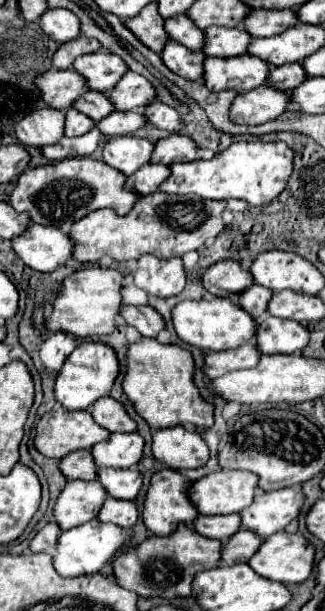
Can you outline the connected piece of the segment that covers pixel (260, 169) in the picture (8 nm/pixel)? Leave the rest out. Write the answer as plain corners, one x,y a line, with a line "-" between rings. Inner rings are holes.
241,141
233,143
225,151
217,153
209,161
191,163
173,163
171,175
159,185
159,191
177,193
177,195
199,195
203,199
245,199
249,205
265,205
275,199
287,185
287,179
293,171
293,151
285,143
263,143
263,141

